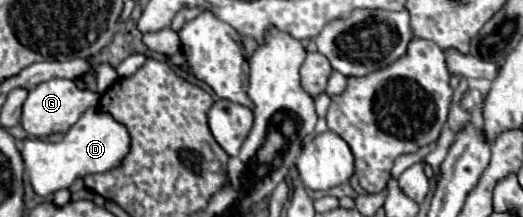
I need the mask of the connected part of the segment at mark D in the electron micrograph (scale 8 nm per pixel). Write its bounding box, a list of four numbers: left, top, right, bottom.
[22,107,130,197]

